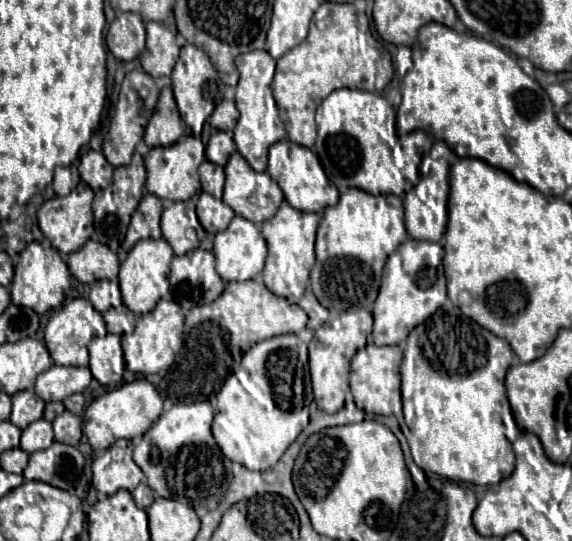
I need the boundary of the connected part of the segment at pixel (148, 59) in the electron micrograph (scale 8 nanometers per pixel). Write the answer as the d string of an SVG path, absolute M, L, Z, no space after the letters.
M147 23L147 49L139 55L141 67L151 77L169 77L175 59L179 59L179 47L175 45L175 35L161 23Z

